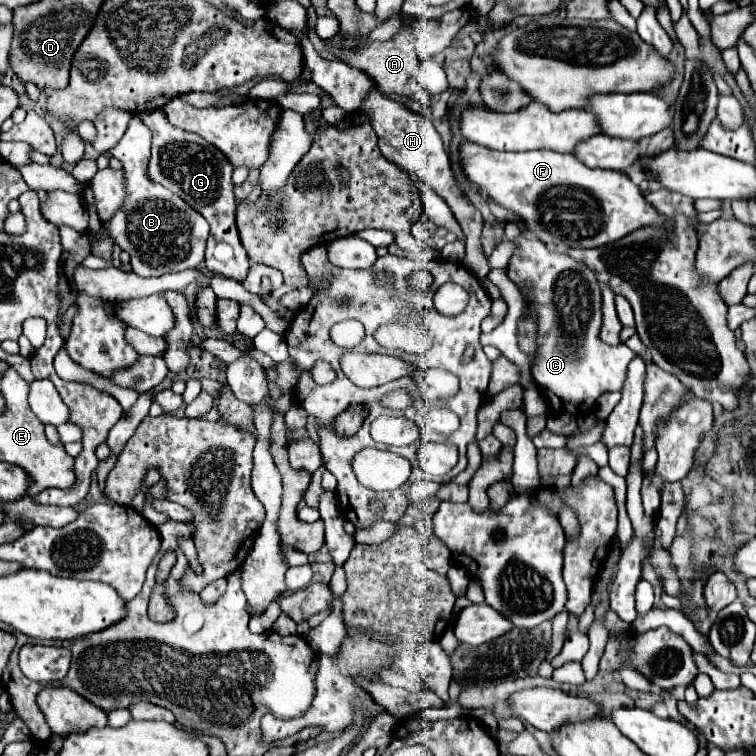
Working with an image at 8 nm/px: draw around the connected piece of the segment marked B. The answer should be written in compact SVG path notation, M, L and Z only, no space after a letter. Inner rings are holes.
M134 113L124 137L110 151L112 157L120 159L124 165L130 195L124 201L124 207L112 217L108 231L110 237L114 237L114 243L130 253L130 265L140 277L160 277L164 273L198 267L204 260L210 232L209 224L198 211L178 199L172 191L166 191L162 185L148 179L146 169L150 159L150 141L150 129L146 129Z

